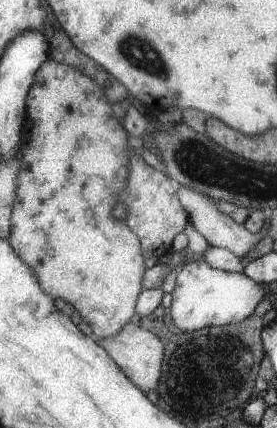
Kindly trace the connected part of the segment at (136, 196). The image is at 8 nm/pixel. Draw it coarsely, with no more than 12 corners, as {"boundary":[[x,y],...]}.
{"boundary":[[131,155],[119,201],[144,257],[172,253],[190,216],[178,183]]}

